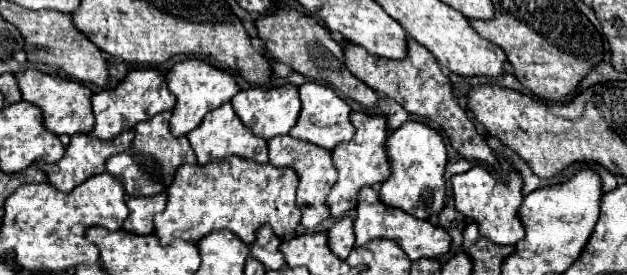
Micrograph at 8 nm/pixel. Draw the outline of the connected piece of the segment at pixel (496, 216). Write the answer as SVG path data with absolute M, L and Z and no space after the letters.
M473 166L471 170L457 174L451 178L453 184L453 196L455 196L455 208L469 220L475 220L479 224L479 232L483 232L485 238L489 238L495 244L501 246L513 246L525 236L525 228L519 220L519 206L523 202L521 184L523 178L517 172L509 174L507 182L497 182L487 168Z

